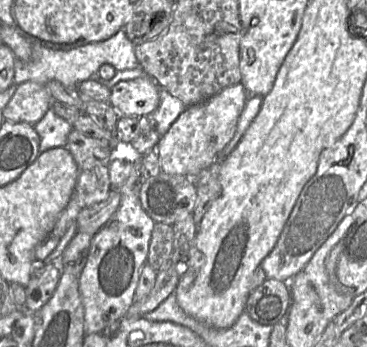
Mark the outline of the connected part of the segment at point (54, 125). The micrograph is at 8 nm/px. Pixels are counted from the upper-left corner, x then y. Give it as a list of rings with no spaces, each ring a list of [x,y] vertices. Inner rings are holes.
[[[49,109],[46,115],[34,125],[34,128],[40,136],[39,151],[43,153],[52,148],[67,147],[68,136],[73,126]]]

